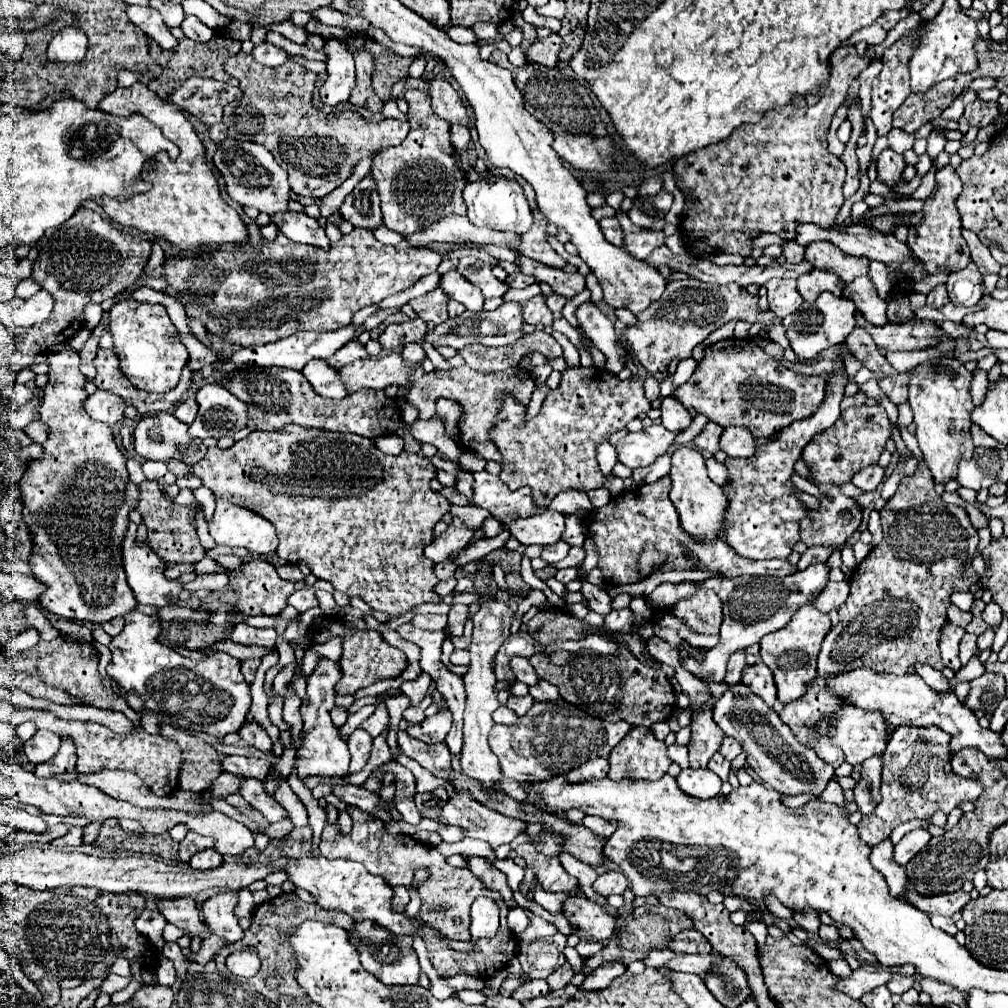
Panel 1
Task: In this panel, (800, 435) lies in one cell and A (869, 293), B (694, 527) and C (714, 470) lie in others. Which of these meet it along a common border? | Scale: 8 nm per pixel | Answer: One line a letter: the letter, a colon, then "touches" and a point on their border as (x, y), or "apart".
A: apart
B: touches (724, 511)
C: touches (728, 474)

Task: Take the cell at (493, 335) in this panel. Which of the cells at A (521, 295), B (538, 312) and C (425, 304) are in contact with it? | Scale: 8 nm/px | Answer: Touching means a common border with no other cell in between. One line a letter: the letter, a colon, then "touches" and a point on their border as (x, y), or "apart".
A: touches (513, 300)
B: touches (521, 312)
C: touches (437, 325)

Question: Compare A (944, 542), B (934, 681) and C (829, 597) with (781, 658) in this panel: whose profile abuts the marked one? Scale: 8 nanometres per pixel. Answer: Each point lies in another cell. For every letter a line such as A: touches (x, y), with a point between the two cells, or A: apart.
A: touches (819, 652)
B: apart
C: touches (818, 609)

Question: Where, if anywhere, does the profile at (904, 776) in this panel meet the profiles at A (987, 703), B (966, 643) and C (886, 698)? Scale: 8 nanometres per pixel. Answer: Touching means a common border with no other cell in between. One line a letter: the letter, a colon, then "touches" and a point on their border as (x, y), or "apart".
A: apart
B: apart
C: touches (933, 725)

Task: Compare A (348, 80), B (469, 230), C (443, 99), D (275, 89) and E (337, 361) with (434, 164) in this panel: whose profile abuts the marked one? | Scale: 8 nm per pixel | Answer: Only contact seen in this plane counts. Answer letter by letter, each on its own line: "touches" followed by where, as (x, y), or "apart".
A: apart
B: touches (447, 214)
C: touches (434, 111)
D: touches (402, 141)
E: apart

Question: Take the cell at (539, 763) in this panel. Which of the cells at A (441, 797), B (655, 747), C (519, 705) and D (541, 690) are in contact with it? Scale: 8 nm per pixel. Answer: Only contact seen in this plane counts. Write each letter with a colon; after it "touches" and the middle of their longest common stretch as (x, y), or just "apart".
A: apart
B: touches (619, 742)
C: touches (527, 710)
D: touches (547, 700)

